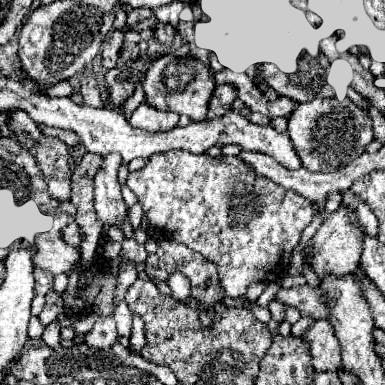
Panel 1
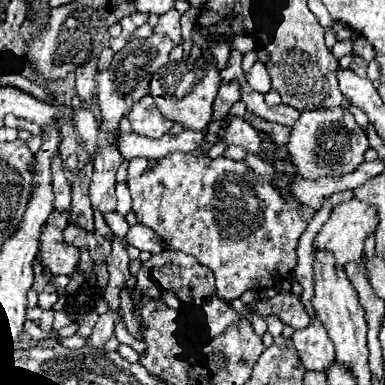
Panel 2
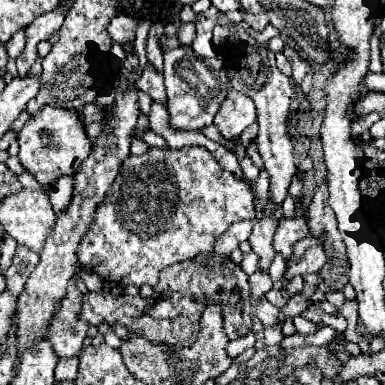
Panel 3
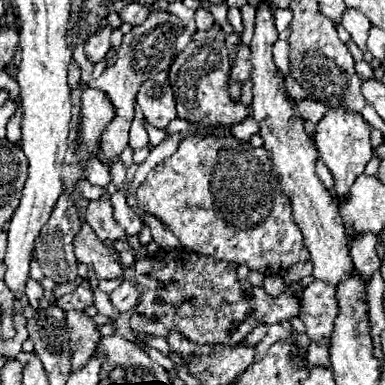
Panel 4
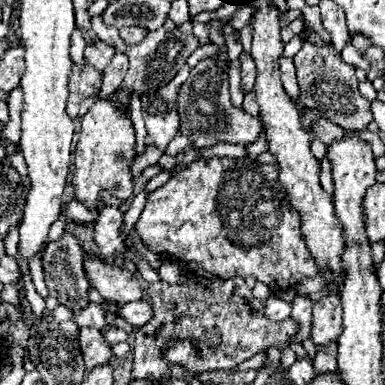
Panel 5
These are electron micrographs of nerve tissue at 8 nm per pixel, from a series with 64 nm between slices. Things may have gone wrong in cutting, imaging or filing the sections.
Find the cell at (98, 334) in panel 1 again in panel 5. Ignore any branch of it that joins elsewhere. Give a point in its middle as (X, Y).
(138, 314)

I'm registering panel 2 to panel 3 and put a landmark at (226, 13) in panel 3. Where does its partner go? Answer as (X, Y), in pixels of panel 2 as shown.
(158, 17)

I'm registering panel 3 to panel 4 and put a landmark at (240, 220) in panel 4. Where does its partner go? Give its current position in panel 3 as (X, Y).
(149, 230)

